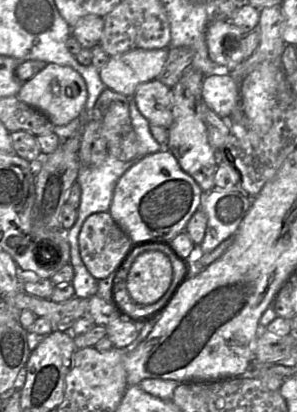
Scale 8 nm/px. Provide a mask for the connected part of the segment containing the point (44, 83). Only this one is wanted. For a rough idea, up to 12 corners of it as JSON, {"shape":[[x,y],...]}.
{"shape":[[47,63],[16,96],[63,126],[84,112],[73,68]]}

